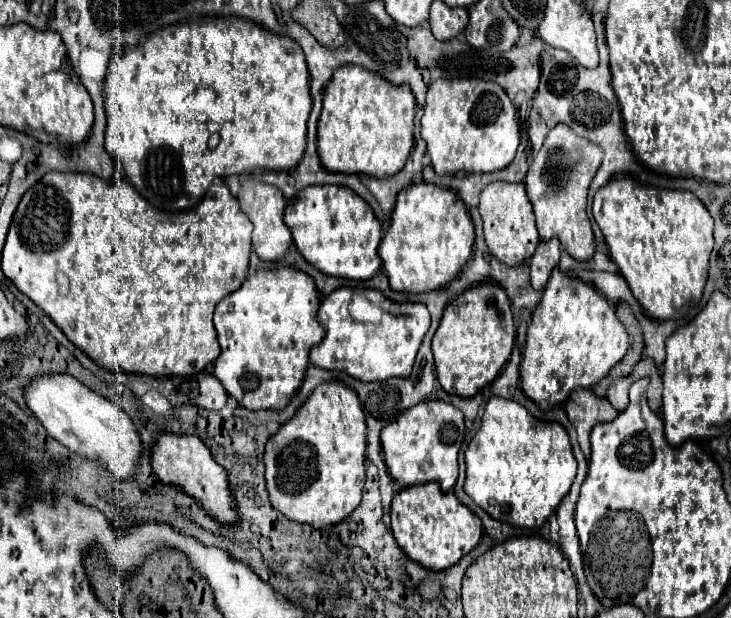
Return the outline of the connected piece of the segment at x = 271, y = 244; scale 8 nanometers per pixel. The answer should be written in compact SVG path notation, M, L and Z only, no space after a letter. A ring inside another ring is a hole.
M244 180L238 192L238 202L242 212L250 218L250 222L254 224L254 232L252 232L252 242L254 242L254 250L260 256L260 260L280 260L290 244L292 244L292 234L290 228L286 228L284 224L284 208L286 208L286 200L282 196L282 192L276 186L264 184L260 180Z

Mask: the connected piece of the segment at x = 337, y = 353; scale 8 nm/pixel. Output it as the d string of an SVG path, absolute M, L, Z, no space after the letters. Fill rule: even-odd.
M338 288L320 304L318 322L324 326L324 340L310 350L310 362L324 370L344 370L362 382L382 382L394 376L410 376L416 352L430 328L430 312L420 302L392 302L382 292L370 290L370 302L384 310L380 324L354 322L348 314L352 288Z

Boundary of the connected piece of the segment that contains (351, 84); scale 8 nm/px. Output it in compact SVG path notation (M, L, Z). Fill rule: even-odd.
M342 66L332 74L332 80L324 88L324 106L318 120L318 156L326 170L344 174L368 174L376 178L394 176L406 164L408 154L414 146L414 112L416 98L412 88L402 84L388 84L382 76L364 70L360 66Z

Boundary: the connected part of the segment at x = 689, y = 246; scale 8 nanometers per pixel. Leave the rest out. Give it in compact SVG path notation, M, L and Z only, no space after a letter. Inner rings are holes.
M616 176L610 180L610 184L606 184L606 188L596 192L592 214L604 234L610 258L618 264L620 274L626 278L632 294L650 318L676 318L678 310L686 302L698 300L702 296L708 276L710 252L714 246L714 220L710 212L706 212L706 206L692 192L654 188L640 184L630 176Z

